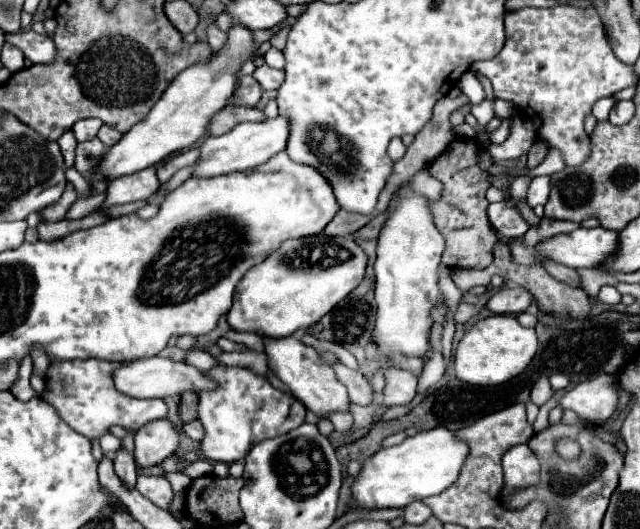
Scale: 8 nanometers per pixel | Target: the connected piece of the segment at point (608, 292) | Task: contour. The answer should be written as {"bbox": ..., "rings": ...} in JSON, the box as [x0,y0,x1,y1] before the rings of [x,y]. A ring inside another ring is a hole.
{"bbox":[598,285,622,305],"rings":[[[608,285],[608,287],[602,287],[602,289],[600,289],[598,301],[606,303],[606,305],[616,305],[616,303],[620,303],[620,297],[622,297],[622,295],[618,293],[618,289],[612,287],[612,285]]]}

